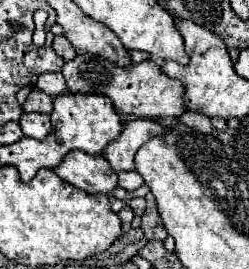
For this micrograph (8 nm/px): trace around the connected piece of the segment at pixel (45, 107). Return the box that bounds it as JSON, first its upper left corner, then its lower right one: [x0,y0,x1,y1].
[22,89,52,115]

